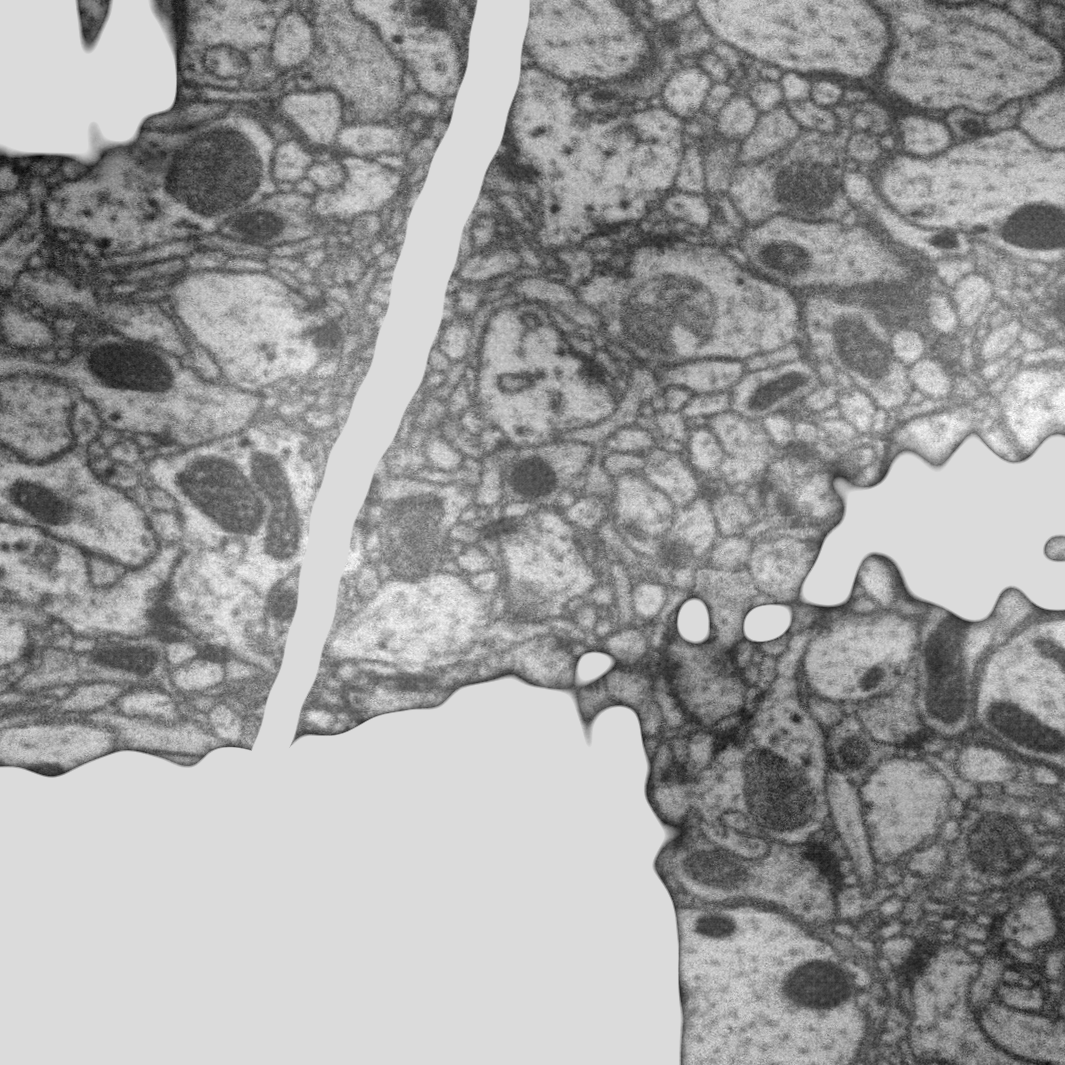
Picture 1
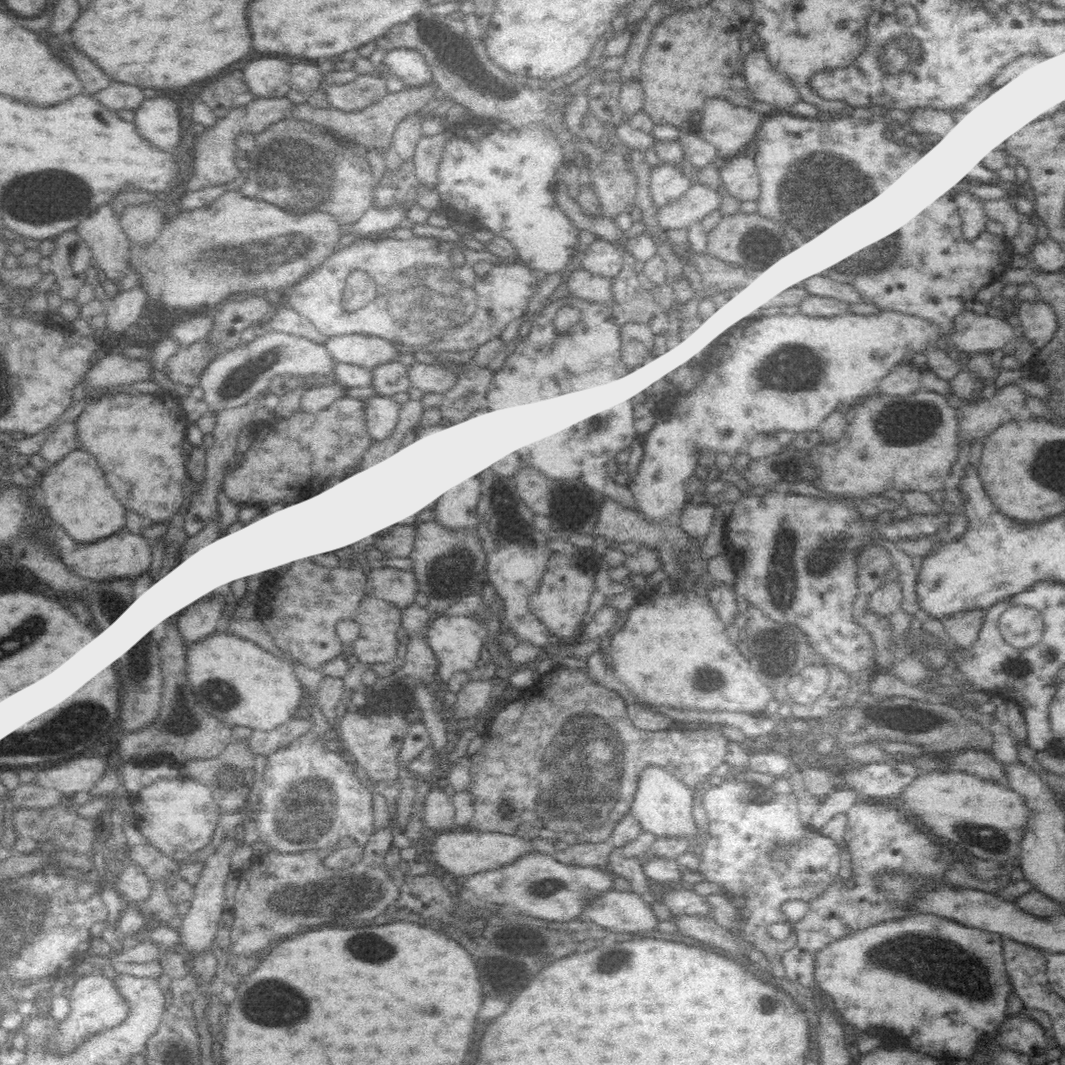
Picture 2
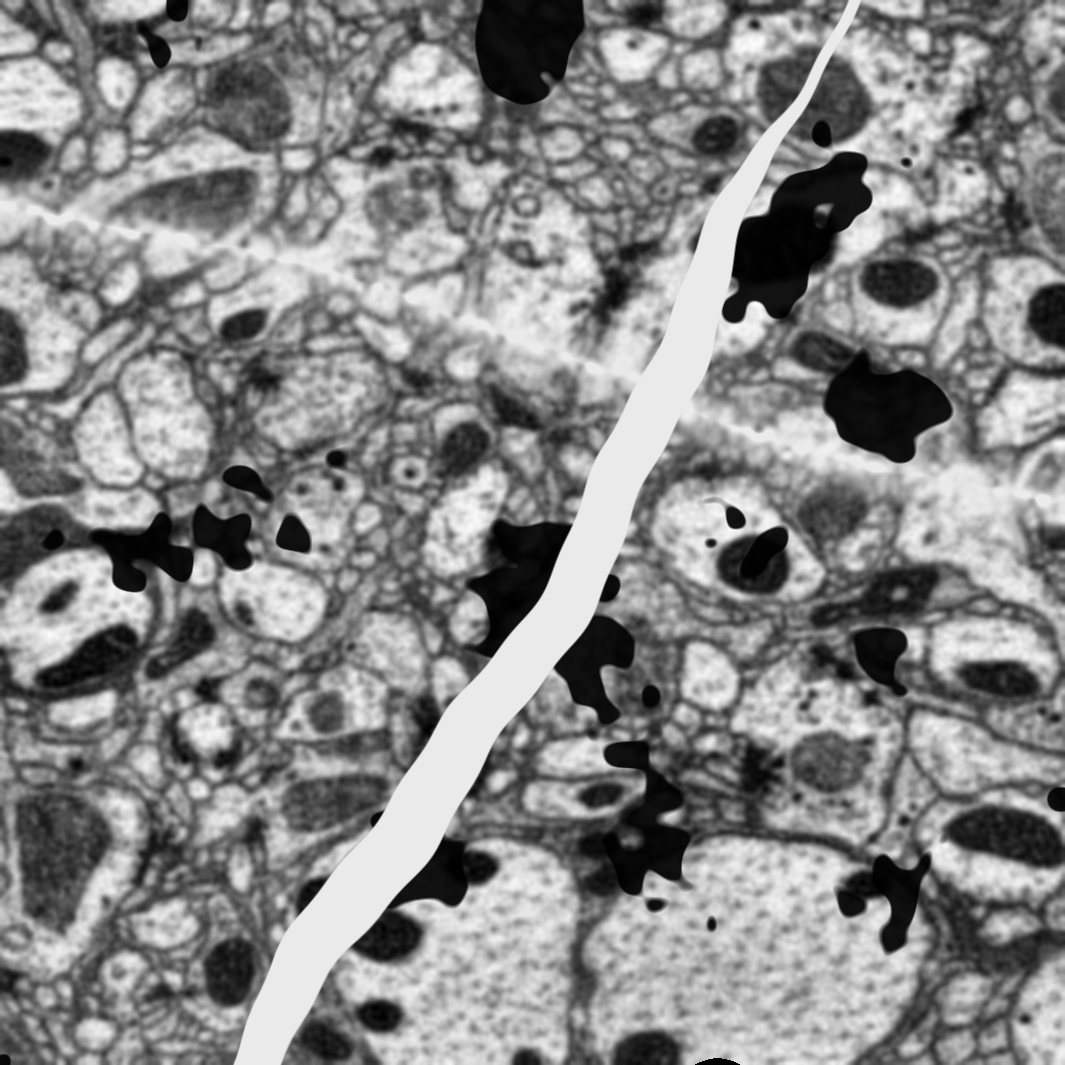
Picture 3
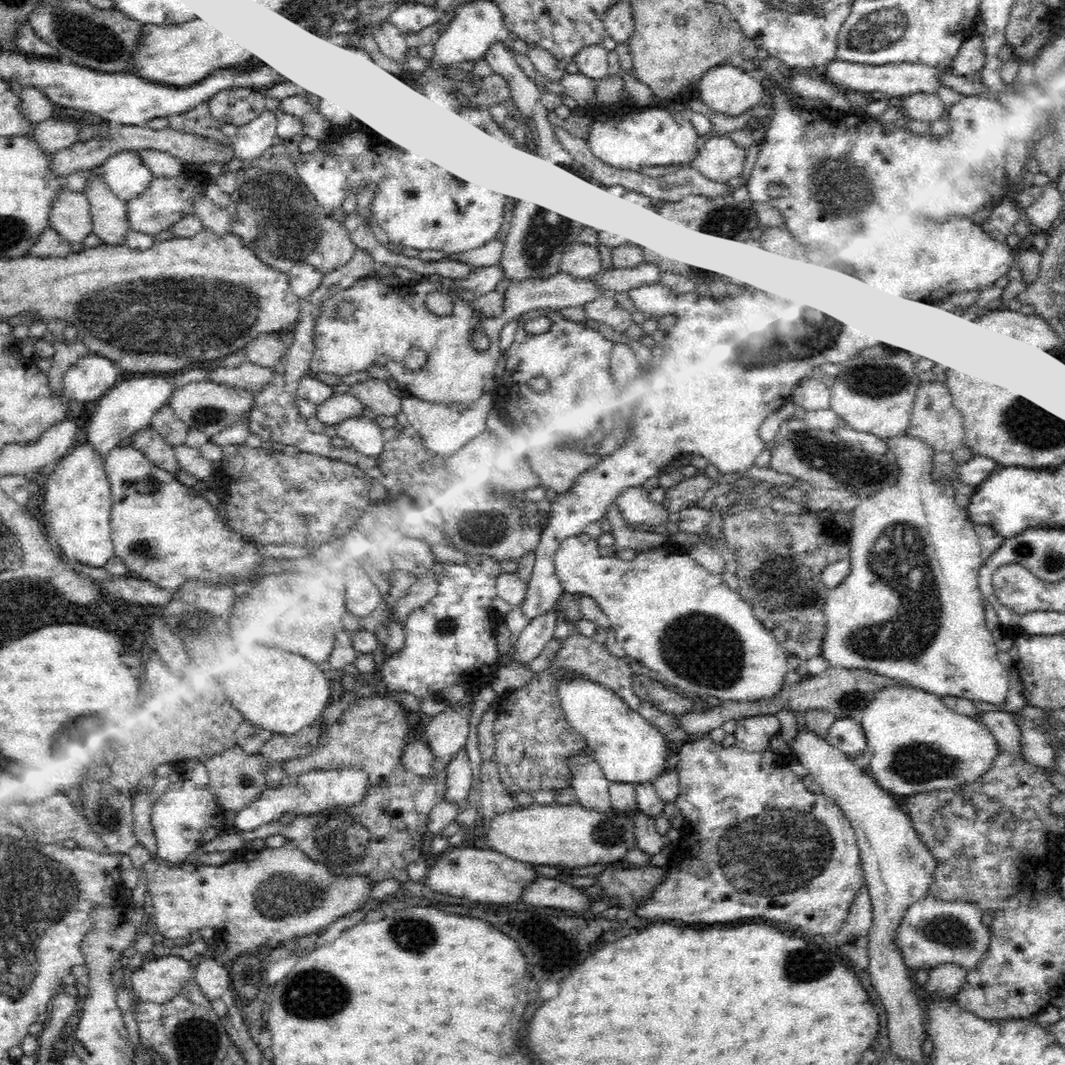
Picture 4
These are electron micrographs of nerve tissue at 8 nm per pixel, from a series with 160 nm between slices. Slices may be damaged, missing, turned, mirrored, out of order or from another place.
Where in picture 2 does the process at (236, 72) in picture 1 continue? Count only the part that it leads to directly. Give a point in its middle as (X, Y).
(957, 48)

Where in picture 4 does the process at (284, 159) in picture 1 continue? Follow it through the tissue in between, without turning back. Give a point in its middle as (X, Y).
(720, 160)

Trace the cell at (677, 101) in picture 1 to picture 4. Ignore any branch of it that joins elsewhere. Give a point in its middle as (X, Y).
(411, 18)

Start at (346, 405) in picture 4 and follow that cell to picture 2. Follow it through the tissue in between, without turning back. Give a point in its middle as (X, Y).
(390, 378)

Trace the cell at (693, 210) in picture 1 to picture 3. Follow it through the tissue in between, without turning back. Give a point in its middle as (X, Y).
(296, 162)

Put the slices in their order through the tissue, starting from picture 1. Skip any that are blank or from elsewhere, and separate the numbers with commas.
1, 2, 3, 4

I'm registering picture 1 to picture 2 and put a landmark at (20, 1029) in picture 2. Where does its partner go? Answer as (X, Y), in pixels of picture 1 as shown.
(1048, 1018)

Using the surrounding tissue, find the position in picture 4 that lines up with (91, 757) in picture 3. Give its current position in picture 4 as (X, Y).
(62, 823)

